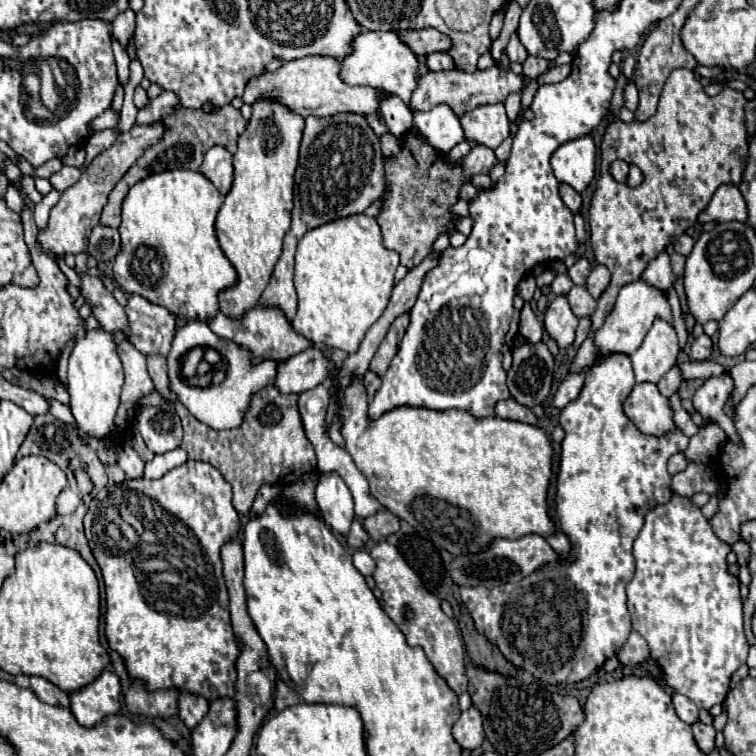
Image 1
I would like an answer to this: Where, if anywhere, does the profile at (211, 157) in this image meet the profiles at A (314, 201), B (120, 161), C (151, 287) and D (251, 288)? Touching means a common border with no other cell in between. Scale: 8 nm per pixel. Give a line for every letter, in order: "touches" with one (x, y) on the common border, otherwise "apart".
A: apart
B: apart
C: touches (211, 183)
D: touches (232, 177)

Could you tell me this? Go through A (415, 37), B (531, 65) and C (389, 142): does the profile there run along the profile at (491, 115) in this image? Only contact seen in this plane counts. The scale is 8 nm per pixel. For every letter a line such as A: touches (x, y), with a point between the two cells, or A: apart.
A: apart
B: apart
C: apart

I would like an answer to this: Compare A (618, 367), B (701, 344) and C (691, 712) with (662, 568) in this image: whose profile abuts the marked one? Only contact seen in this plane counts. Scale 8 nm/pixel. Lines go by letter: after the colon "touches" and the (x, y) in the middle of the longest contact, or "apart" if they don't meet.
A: touches (634, 559)
B: apart
C: touches (689, 698)

